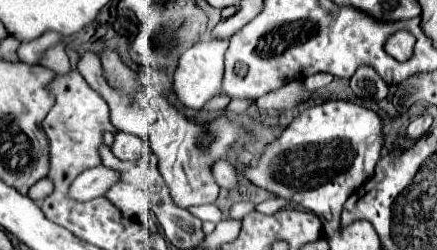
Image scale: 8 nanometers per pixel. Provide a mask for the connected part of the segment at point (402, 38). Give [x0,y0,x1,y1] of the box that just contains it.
[385,32,415,60]

